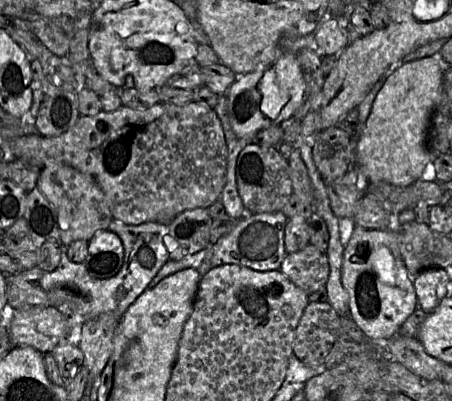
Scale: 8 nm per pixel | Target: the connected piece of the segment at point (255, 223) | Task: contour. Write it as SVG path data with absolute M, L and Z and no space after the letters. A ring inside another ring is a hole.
M226 95L217 96L217 100L216 115L222 125L228 150L226 183L222 190L220 200L227 215L238 222L230 233L221 237L210 247L210 264L212 268L223 265L236 265L258 272L277 271L281 268L281 264L287 255L284 244L284 234L288 219L281 211L247 215L237 188L236 161L241 150L250 143L250 141L239 139L233 132L228 118Z

